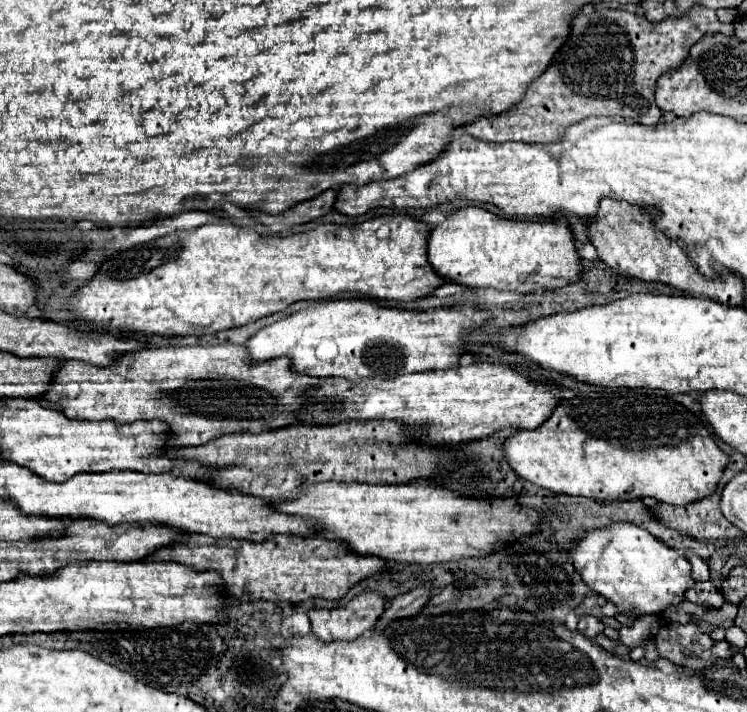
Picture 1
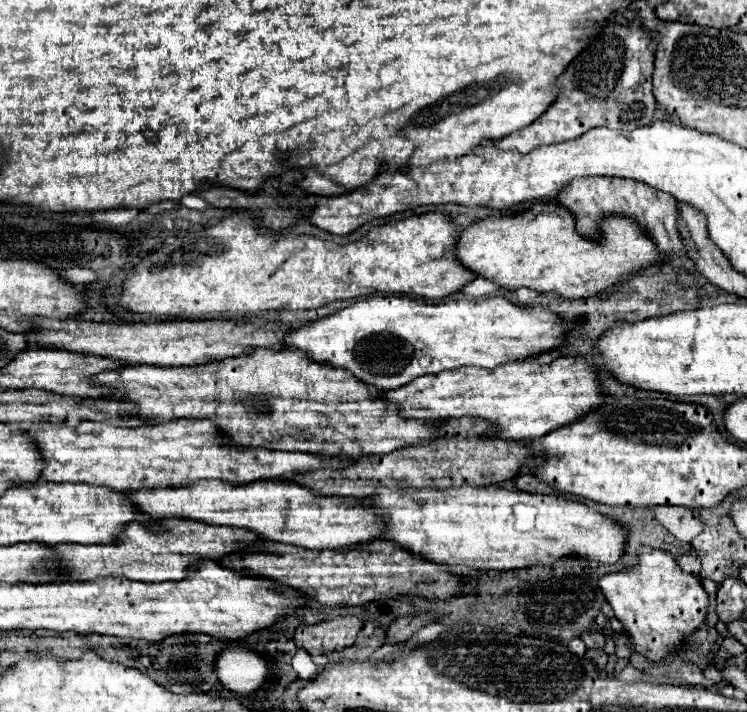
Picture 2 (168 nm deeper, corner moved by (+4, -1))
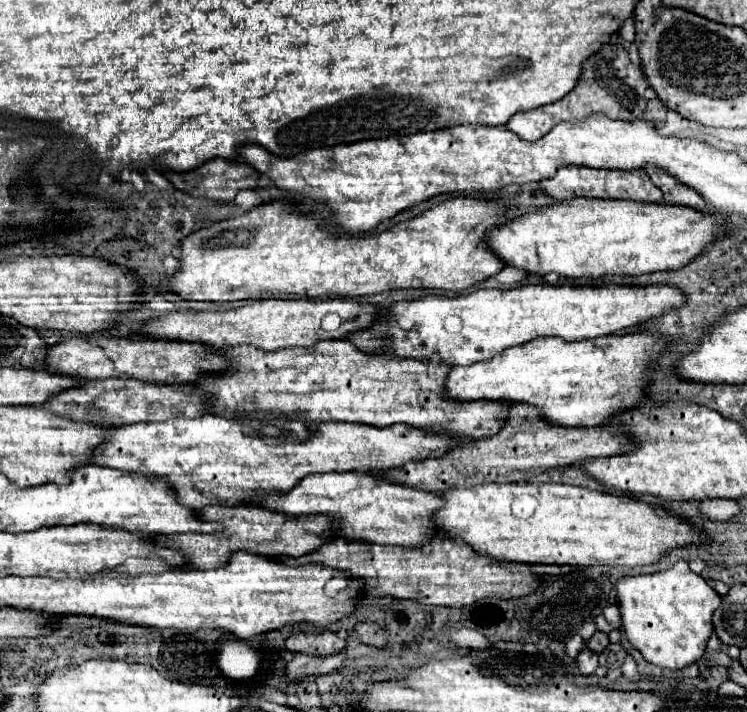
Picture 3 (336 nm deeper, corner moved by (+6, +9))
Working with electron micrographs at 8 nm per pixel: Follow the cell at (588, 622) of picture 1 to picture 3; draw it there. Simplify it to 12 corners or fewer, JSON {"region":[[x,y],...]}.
{"region":[[595,632],[587,642],[589,650],[597,654],[607,648],[609,644],[607,634]]}

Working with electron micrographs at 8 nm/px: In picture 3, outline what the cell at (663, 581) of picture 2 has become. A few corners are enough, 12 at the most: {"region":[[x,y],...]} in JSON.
{"region":[[687,562],[621,578],[623,630],[647,662],[703,658],[721,596]]}

